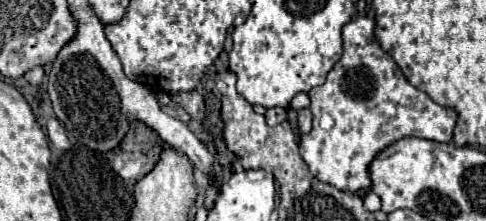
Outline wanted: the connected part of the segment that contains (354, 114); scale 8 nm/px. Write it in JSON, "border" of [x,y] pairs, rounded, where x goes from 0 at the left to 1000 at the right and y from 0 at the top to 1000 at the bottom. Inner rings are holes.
{"border":[[[739,72],[706,118],[706,253],[673,335],[669,380],[636,416],[636,443],[640,443],[636,489],[644,507],[644,588],[619,615],[619,652],[615,652],[619,706],[652,814],[673,824],[706,869],[735,869],[735,860],[759,851],[763,842],[763,805],[759,805],[763,724],[813,633],[825,633],[837,615],[879,624],[895,643],[932,633],[940,507],[932,489],[895,471],[874,416],[858,407],[833,362],[821,299],[772,181],[772,90],[755,72]],[[665,525],[681,525],[685,561],[677,579],[660,570]]]}

